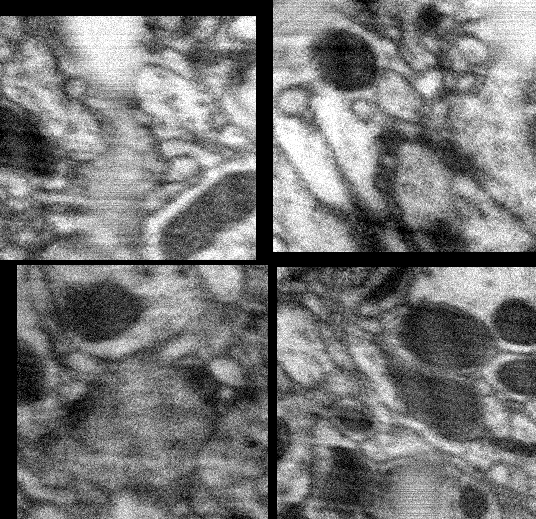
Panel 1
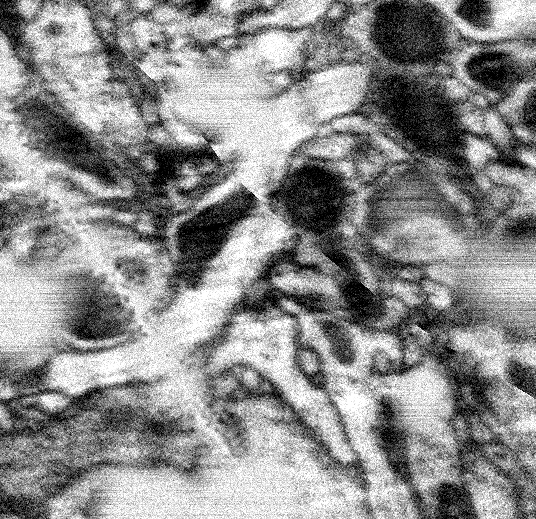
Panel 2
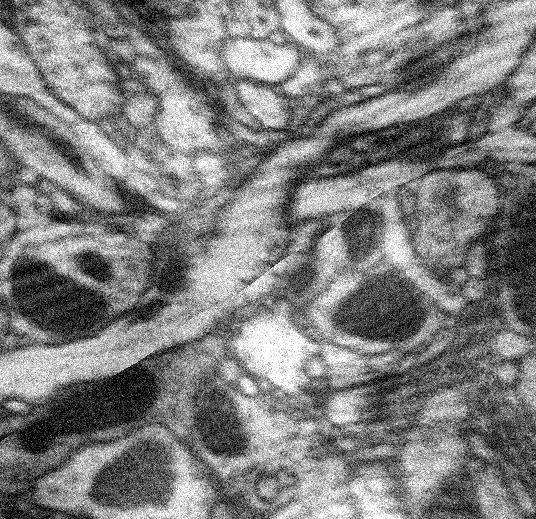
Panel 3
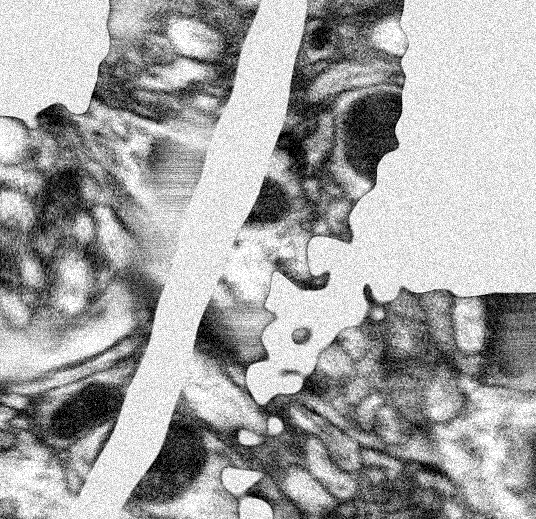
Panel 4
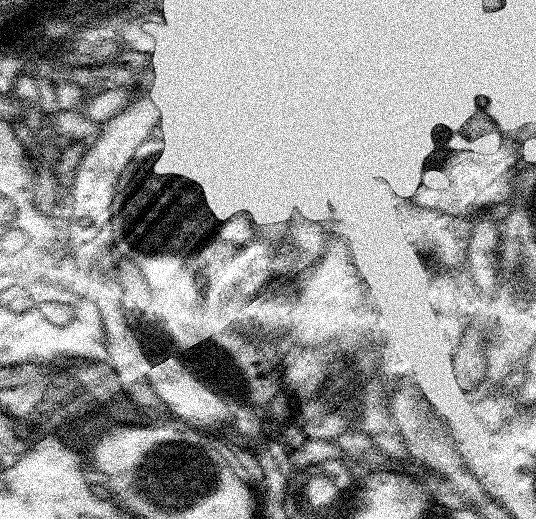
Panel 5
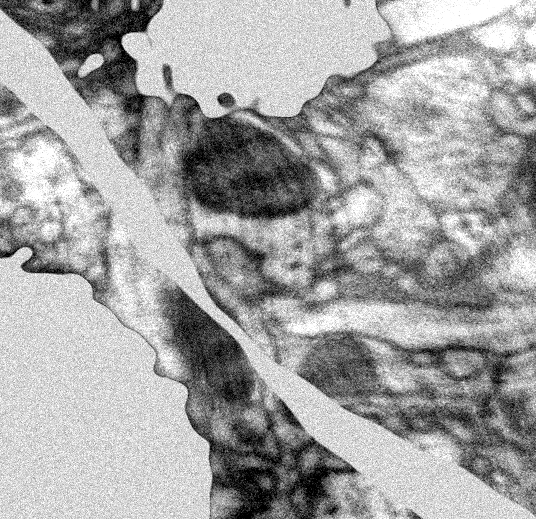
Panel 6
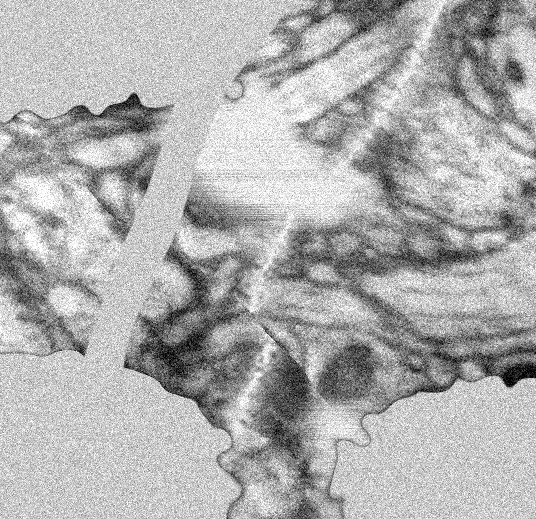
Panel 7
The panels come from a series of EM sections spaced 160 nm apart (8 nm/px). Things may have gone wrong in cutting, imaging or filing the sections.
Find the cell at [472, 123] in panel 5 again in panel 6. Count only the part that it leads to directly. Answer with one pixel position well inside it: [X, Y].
[507, 118]

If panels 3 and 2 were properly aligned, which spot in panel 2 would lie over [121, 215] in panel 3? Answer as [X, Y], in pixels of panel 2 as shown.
[147, 211]

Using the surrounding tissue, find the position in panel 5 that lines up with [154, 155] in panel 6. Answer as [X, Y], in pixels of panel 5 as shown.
[94, 200]

